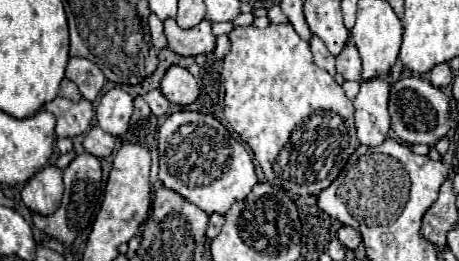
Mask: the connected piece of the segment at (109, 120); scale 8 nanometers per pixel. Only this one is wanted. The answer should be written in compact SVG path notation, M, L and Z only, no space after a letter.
M114 86L112 90L108 90L102 96L102 100L96 108L98 126L112 136L124 134L128 130L128 120L132 116L132 108L134 108L134 98L120 86Z

